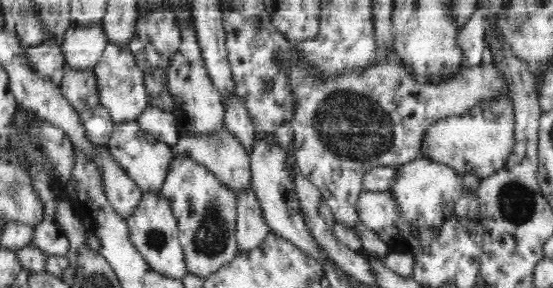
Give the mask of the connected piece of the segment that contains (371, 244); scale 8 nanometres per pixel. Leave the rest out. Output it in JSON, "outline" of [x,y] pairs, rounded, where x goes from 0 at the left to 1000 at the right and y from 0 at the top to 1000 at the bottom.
{"outline":[[[528,146],[524,174],[515,184],[515,243],[523,260],[524,302],[532,337],[533,417],[532,549],[542,601],[557,618],[582,670],[582,691],[597,719],[609,771],[617,771],[646,809],[655,844],[655,872],[667,892],[694,896],[702,889],[703,861],[687,823],[649,767],[644,733],[644,698],[655,663],[656,608],[680,576],[725,576],[761,545],[763,465],[788,424],[825,399],[841,396],[850,375],[877,361],[901,340],[904,326],[924,333],[922,302],[911,260],[893,222],[835,233],[828,264],[812,271],[807,285],[765,285],[743,264],[738,226],[727,219],[711,160],[682,160],[685,215],[669,229],[667,243],[651,243],[635,257],[611,257],[599,271],[577,271],[559,229],[539,226],[537,146]]]}

